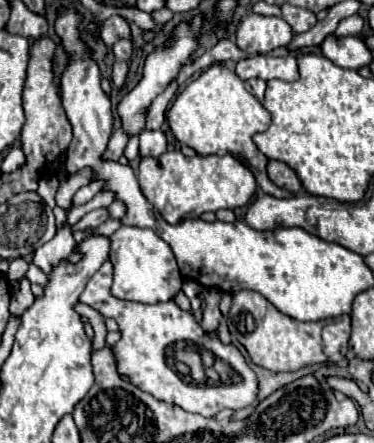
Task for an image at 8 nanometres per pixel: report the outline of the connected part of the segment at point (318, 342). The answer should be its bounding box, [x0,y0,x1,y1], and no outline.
[227,290,351,372]

